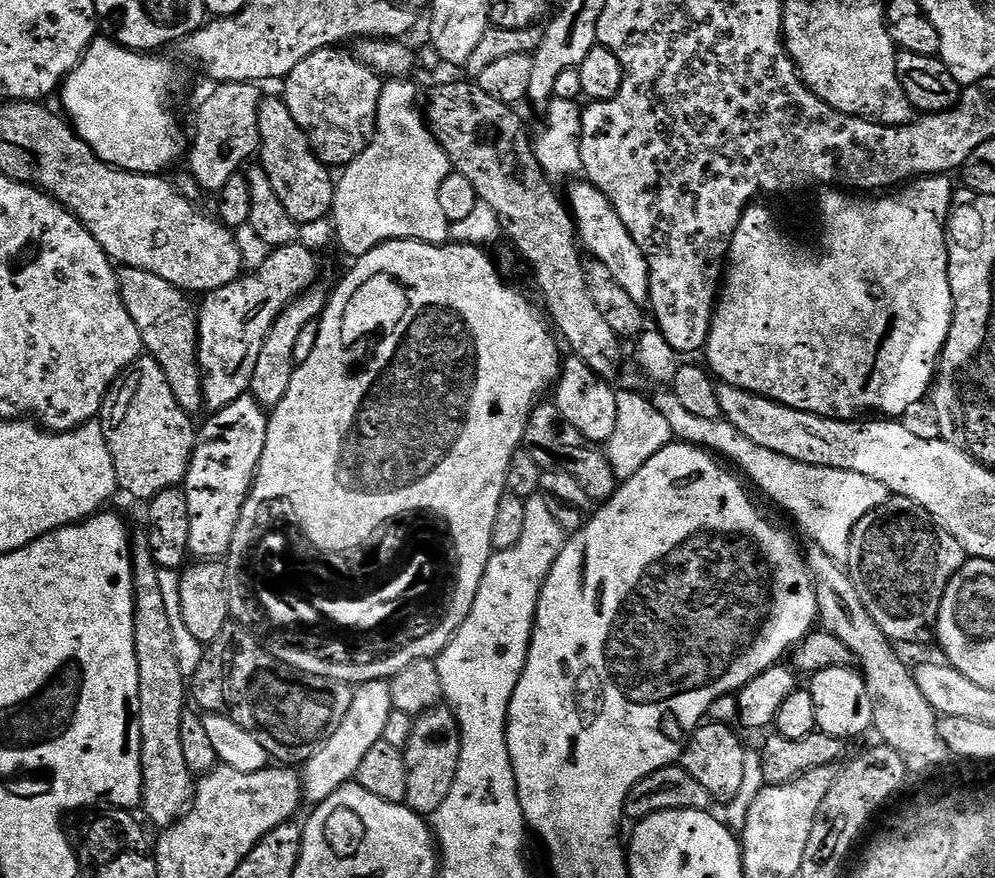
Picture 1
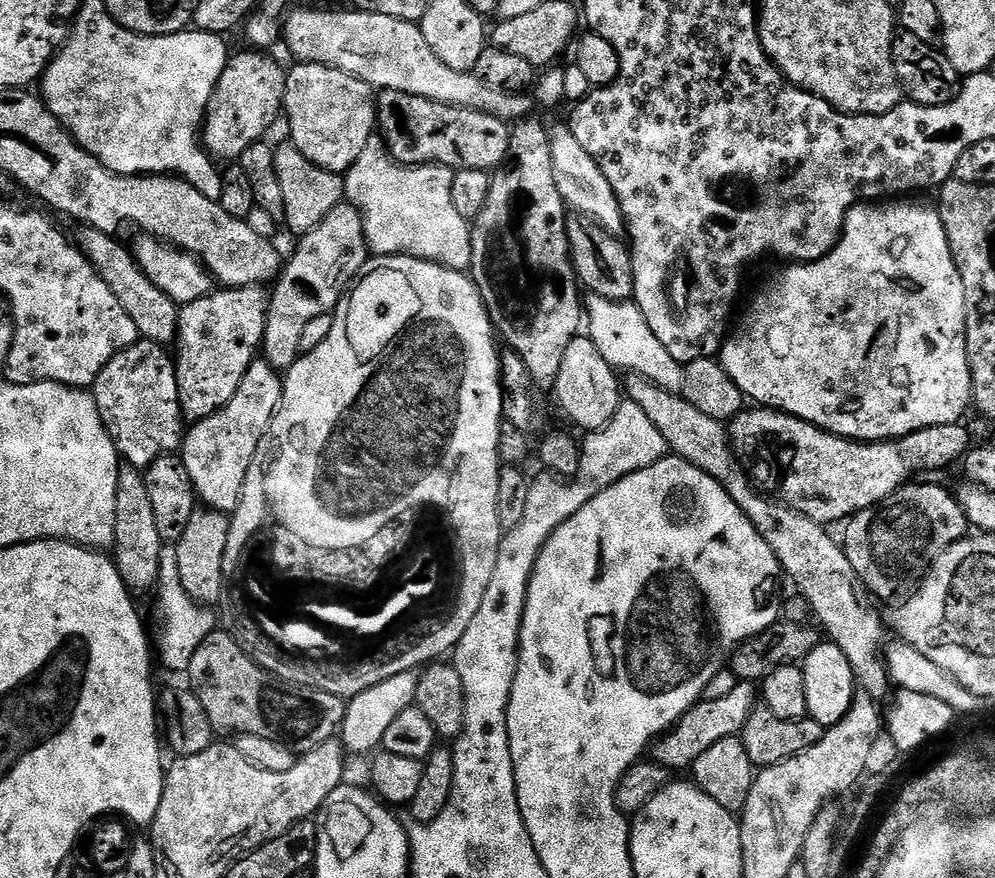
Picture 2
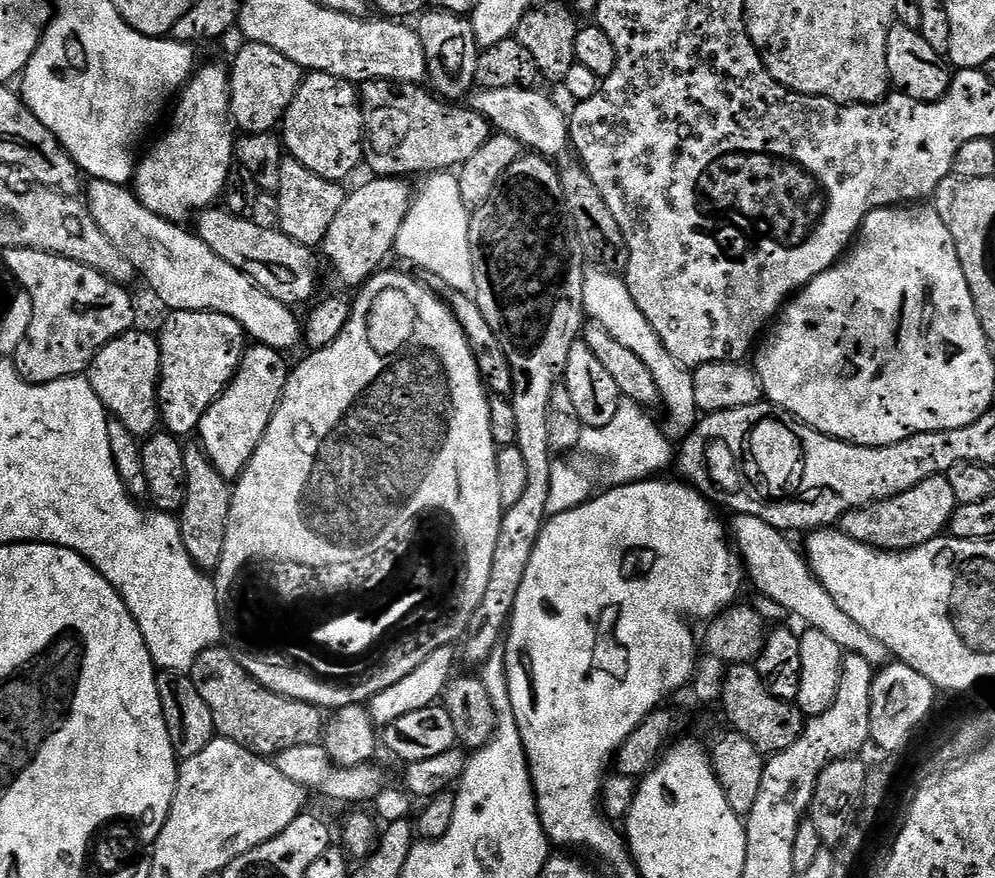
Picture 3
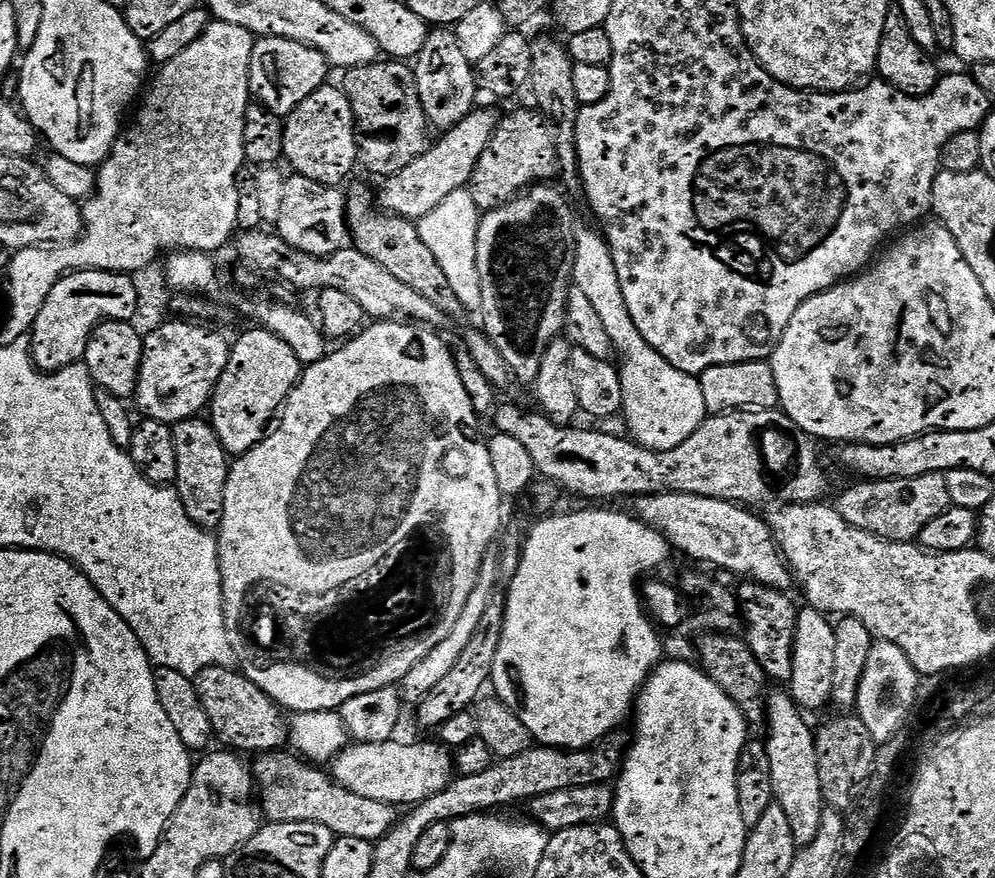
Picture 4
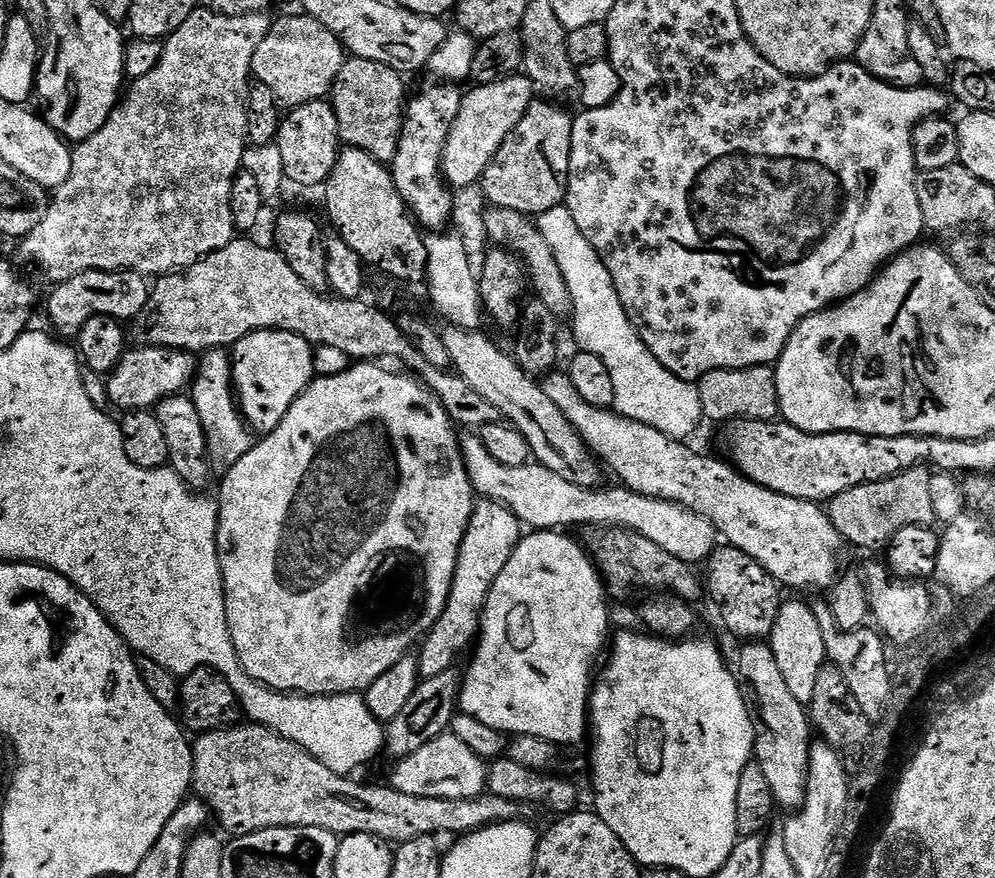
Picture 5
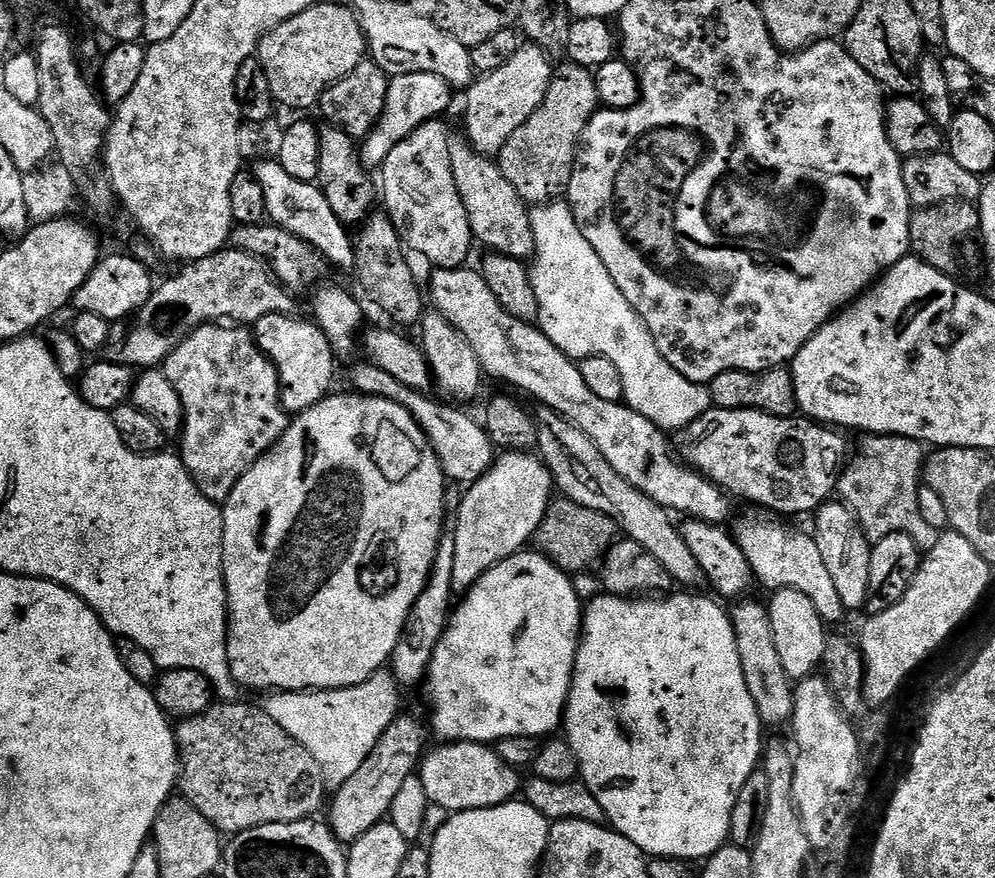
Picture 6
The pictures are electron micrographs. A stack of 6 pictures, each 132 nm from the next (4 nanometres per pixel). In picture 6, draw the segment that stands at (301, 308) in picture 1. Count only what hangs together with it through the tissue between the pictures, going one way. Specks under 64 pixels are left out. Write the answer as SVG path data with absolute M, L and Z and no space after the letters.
M525 43L502 66L502 70L494 70L481 75L473 83L472 87L467 89L468 105L464 108L464 128L466 139L477 152L489 158L495 157L510 142L510 134L542 106L542 98L546 98L546 90L552 81L554 64L551 64L549 53L540 49L537 44Z

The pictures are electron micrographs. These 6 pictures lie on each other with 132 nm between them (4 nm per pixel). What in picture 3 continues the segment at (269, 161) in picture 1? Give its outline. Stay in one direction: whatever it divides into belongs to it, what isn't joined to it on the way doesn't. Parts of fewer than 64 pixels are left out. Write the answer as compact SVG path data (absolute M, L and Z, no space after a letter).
M286 158L280 164L280 187L276 201L280 207L279 231L284 232L294 242L304 244L313 240L317 245L323 245L326 230L330 230L330 222L334 222L338 210L342 210L342 202L346 195L343 183L327 180L302 166L302 162Z

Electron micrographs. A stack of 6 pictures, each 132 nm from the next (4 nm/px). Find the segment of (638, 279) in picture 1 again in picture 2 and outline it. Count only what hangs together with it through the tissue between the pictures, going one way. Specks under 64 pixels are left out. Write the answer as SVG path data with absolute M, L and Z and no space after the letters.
M564 126L564 128L556 129L553 127L550 135L552 137L554 182L562 194L565 205L573 213L592 220L604 232L619 237L625 231L624 215L618 206L618 198L614 194L610 182L606 182L606 174L602 174L598 162L594 162L594 158L590 158L590 154L586 154L586 150L579 144L578 138L574 138L571 127Z

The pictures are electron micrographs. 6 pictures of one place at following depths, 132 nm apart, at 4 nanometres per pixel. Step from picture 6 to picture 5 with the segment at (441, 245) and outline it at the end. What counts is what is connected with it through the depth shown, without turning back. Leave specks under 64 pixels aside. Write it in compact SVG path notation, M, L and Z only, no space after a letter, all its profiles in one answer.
M436 82L433 85L421 96L407 101L404 129L390 171L398 186L398 194L408 205L417 225L424 230L444 230L453 219L454 196L442 175L440 159L444 157L446 138L458 118L462 92L452 82Z

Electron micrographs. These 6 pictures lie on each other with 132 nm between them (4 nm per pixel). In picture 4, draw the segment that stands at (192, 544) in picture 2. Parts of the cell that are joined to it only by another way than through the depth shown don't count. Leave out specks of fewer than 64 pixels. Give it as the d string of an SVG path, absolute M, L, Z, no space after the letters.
M207 419L183 420L171 425L171 430L178 458L178 474L174 487L182 498L182 506L186 506L186 514L190 514L190 518L198 527L219 529L230 467L228 451L222 446L218 434Z

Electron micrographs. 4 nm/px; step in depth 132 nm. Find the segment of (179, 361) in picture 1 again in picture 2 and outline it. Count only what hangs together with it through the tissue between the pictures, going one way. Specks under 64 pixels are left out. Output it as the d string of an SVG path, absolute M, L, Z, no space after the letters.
M81 227L80 233L74 236L74 243L87 260L96 268L96 273L110 286L110 294L118 298L118 303L122 305L122 310L130 314L130 319L134 321L137 333L143 339L155 344L171 345L176 338L176 327L180 321L180 308L146 278L146 274L138 266L135 255L128 252L116 241L115 235L107 232L99 232L97 228Z

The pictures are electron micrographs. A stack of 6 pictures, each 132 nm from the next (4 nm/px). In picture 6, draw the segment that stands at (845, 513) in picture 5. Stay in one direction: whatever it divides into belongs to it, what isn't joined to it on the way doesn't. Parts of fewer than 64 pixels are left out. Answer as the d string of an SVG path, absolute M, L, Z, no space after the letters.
M864 434L859 439L860 445L857 448L855 445L854 455L845 463L836 481L839 499L856 515L869 542L901 532L914 538L921 553L934 550L934 546L938 546L941 529L930 526L918 507L926 463L925 445L905 436Z

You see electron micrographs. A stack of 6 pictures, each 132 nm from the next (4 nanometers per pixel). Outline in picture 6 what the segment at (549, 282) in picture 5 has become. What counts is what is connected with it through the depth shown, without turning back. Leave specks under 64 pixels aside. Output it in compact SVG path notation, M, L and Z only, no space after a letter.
M452 138L448 145L454 182L458 186L458 194L462 194L462 206L466 206L473 237L479 243L481 240L497 255L523 261L531 259L536 252L536 243L529 205L525 204L518 190L514 190L514 186L506 182L506 174L502 174L499 163L477 152L467 139Z

